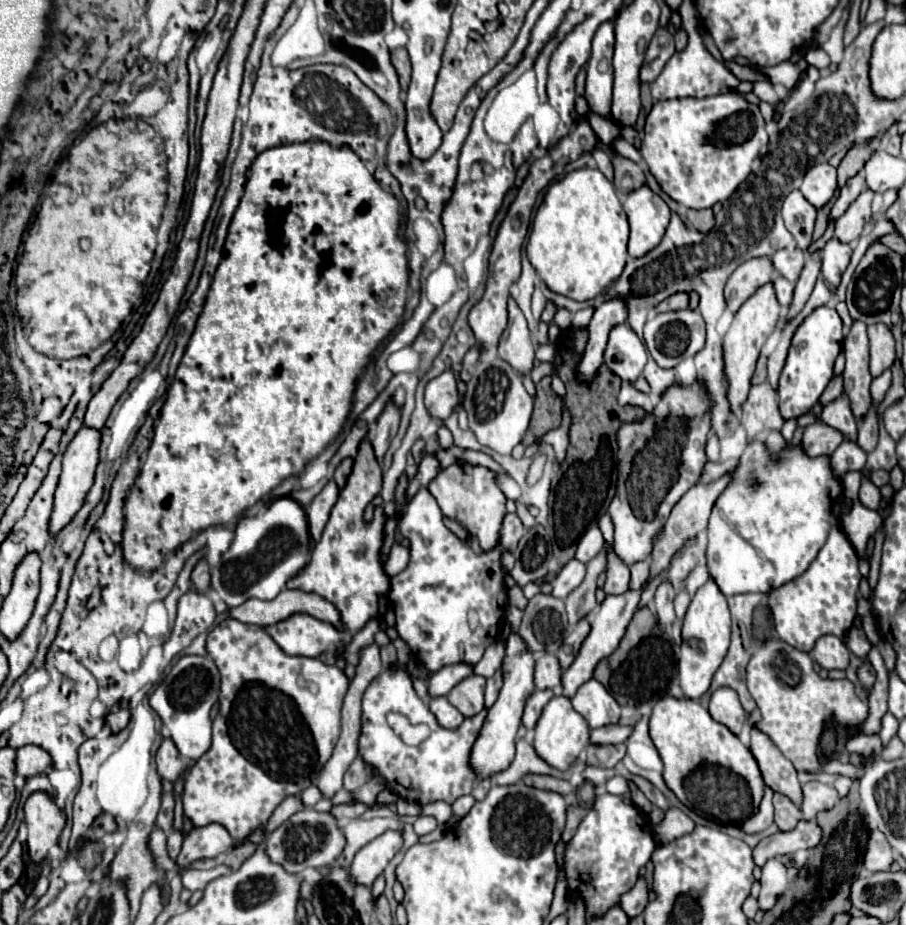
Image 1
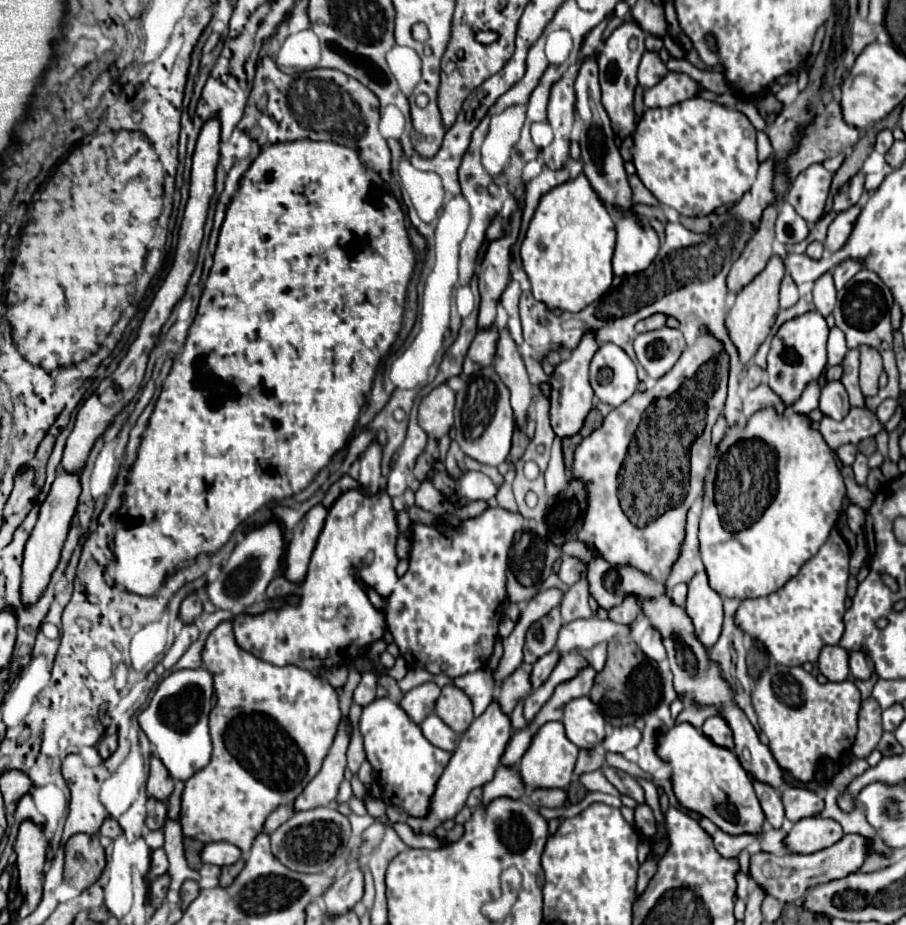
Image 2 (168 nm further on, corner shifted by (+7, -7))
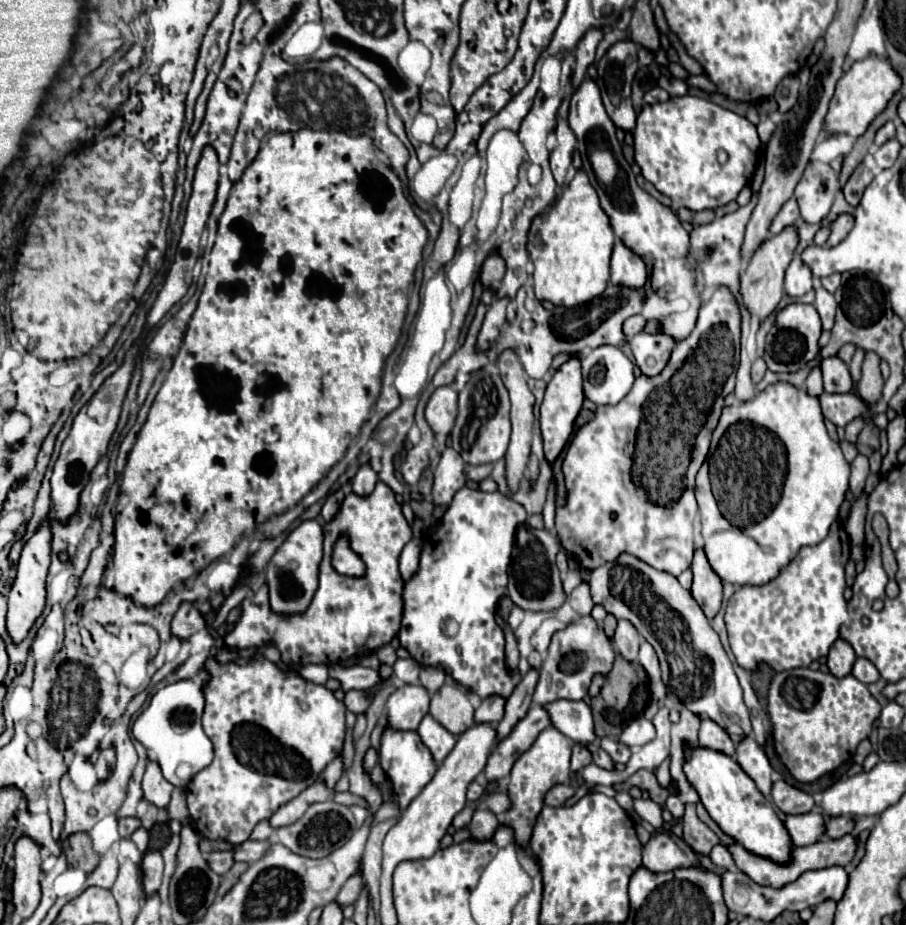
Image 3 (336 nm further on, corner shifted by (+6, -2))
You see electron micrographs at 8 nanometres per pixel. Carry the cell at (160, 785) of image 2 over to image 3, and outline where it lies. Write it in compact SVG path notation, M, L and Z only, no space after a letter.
M148 762L148 768L146 768L144 780L142 780L142 790L144 790L144 798L148 802L152 802L158 808L166 808L174 786L168 784L168 780L164 780L160 766L156 762Z

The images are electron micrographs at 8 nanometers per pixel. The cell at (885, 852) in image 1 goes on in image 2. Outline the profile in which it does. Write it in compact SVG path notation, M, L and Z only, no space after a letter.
M845 835L841 841L837 841L835 845L821 849L817 853L811 855L801 855L801 853L787 853L787 855L771 855L771 853L755 853L751 855L751 865L749 865L749 877L769 895L777 897L783 903L791 903L791 901L799 901L803 899L803 895L807 893L807 889L827 883L831 879L841 879L849 873L859 871L859 867L865 861L865 847L867 839L861 835Z

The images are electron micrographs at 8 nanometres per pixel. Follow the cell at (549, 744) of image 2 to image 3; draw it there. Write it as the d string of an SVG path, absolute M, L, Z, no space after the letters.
M548 726L546 730L540 732L536 742L532 744L530 750L526 750L512 768L510 774L510 784L508 784L508 796L512 800L512 808L506 812L504 822L514 828L516 842L520 846L528 846L532 828L536 822L536 816L540 814L544 806L544 794L554 786L554 784L566 784L570 778L570 754L572 754L572 740L564 736L562 732L556 732L556 728Z

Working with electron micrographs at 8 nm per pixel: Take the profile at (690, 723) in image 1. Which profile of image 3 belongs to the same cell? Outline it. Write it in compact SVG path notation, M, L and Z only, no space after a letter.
M686 748L686 762L684 762L684 774L692 788L698 792L700 802L708 810L710 818L738 844L742 844L752 854L770 858L774 862L788 862L792 842L790 836L774 814L770 802L760 794L754 780L736 764L734 758L724 756L722 752L716 752L712 748Z

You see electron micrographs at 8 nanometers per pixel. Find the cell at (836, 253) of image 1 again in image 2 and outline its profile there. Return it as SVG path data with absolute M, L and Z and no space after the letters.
M825 273L819 277L819 281L815 281L813 301L823 317L829 317L833 313L833 307L837 304L837 291L835 285L831 285L831 273Z

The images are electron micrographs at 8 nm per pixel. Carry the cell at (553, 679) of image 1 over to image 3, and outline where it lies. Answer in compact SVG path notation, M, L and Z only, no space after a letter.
M488 696L476 708L474 720L476 722L492 722L492 724L498 724L502 720L502 716L504 716L504 708L506 708L506 698L502 698L502 696Z

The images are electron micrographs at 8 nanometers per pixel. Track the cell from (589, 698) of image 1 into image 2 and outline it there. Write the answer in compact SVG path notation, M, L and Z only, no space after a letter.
M589 697L571 699L563 709L565 735L579 749L595 749L605 739L605 721Z

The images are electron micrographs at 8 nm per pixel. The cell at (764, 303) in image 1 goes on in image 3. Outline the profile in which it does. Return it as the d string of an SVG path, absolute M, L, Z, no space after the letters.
M790 226L786 230L782 230L778 236L768 238L752 256L752 260L748 262L748 268L744 270L744 274L740 276L740 294L742 294L742 302L746 306L746 310L758 318L758 322L764 322L778 306L780 298L782 298L782 282L784 282L784 270L792 260L792 254L796 250L798 244L798 234L796 228Z

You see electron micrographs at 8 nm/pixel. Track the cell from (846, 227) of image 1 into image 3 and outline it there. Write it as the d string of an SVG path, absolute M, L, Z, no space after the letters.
M840 214L830 226L832 232L830 232L830 238L828 238L826 246L840 244L846 238L846 234L852 230L852 226L854 226L854 216L852 214Z

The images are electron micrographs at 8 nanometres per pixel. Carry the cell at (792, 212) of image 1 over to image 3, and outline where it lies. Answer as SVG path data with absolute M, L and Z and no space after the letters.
M790 198L790 200L782 206L782 210L776 214L776 218L774 218L772 226L770 226L770 232L772 232L772 234L780 234L784 228L788 228L788 226L796 226L798 220L800 220L798 204L796 204L794 198Z

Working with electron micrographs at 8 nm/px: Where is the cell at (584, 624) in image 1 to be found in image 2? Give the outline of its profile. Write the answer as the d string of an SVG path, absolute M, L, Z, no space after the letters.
M547 653L545 657L541 657L533 669L531 669L531 685L533 689L543 685L543 681L547 681L547 677L551 675L551 669L555 669L555 661L559 661L559 653Z

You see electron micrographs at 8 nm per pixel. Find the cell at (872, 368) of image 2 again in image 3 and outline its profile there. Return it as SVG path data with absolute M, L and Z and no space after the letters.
M866 352L862 364L862 380L858 382L858 394L866 402L876 402L882 396L882 374L880 374L880 358L876 352Z

